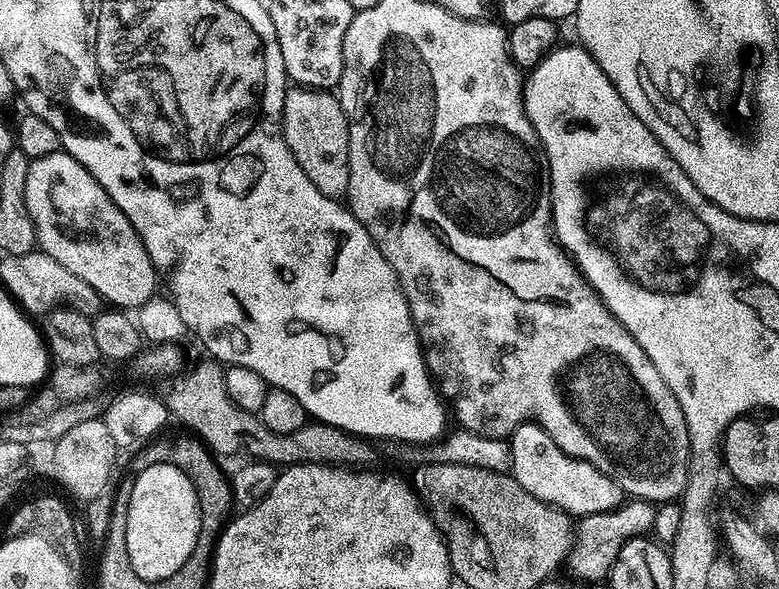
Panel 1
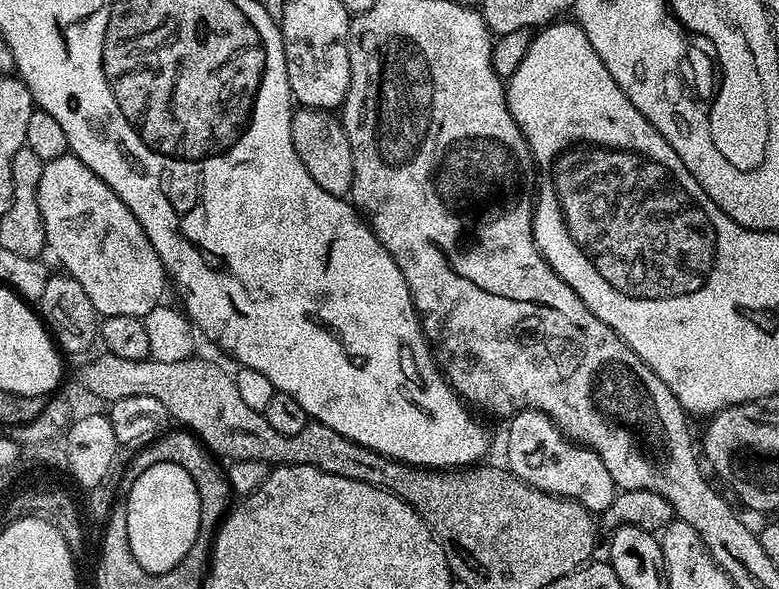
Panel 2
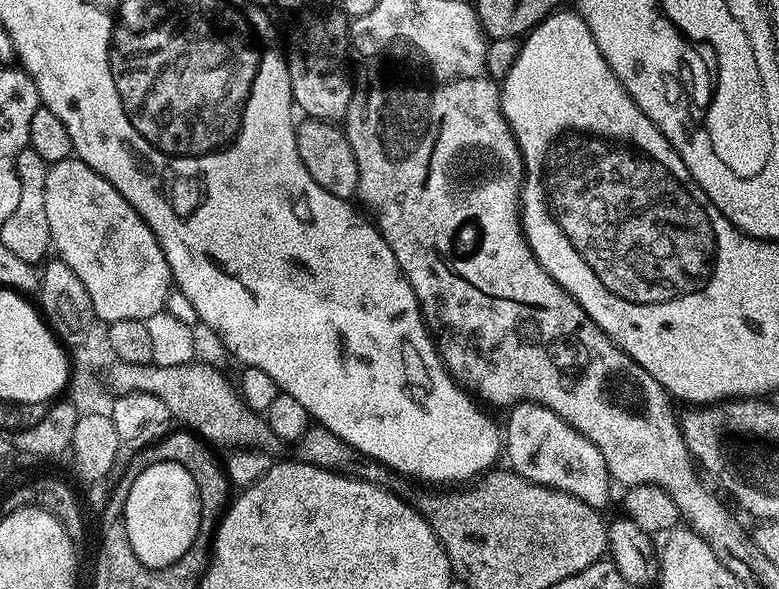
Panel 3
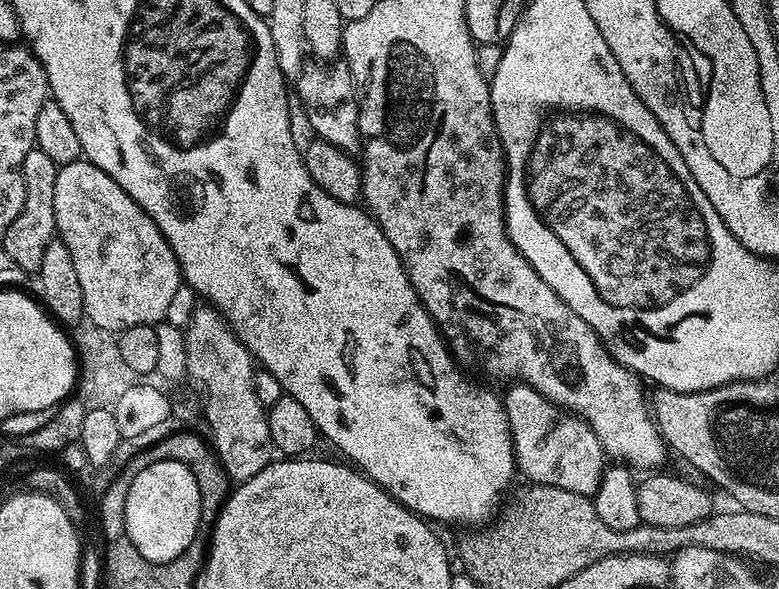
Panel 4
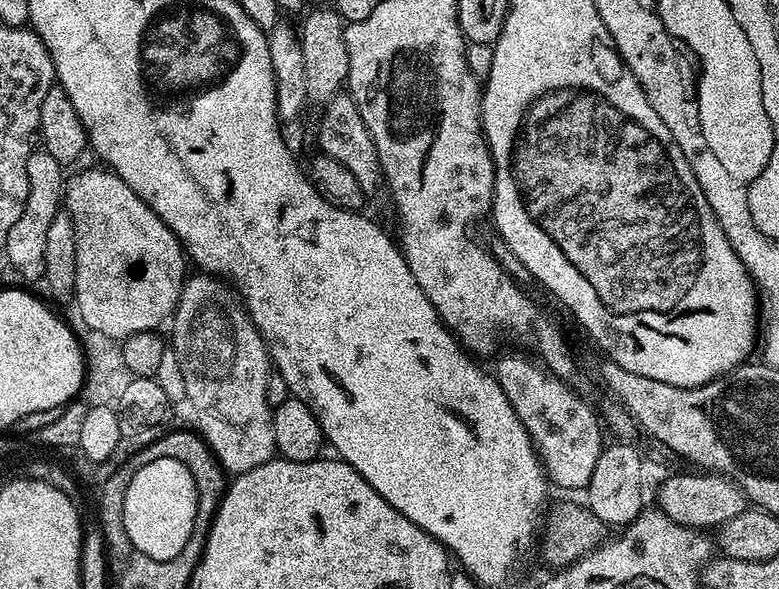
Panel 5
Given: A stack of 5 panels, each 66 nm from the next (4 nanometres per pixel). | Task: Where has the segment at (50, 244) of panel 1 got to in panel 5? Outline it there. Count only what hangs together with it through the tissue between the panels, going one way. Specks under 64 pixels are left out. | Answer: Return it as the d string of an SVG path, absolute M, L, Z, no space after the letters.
M95 166L84 171L77 171L75 175L76 177L73 180L71 177L67 181L62 197L63 207L73 220L74 238L77 240L76 284L74 289L74 299L76 298L75 311L85 319L87 326L98 330L99 333L108 334L110 338L121 342L128 336L133 336L139 332L150 332L159 329L161 327L159 324L164 319L165 323L175 313L176 303L180 300L180 291L184 289L186 253L183 244L172 233L170 226L166 226L166 222L162 222L162 218L158 218L158 214L154 214L154 210L150 210L150 206L146 206L146 202L142 202L142 198L138 198L138 194L134 194L134 190L130 190L130 186L126 186L126 182L122 182L122 178L115 176L107 167Z

